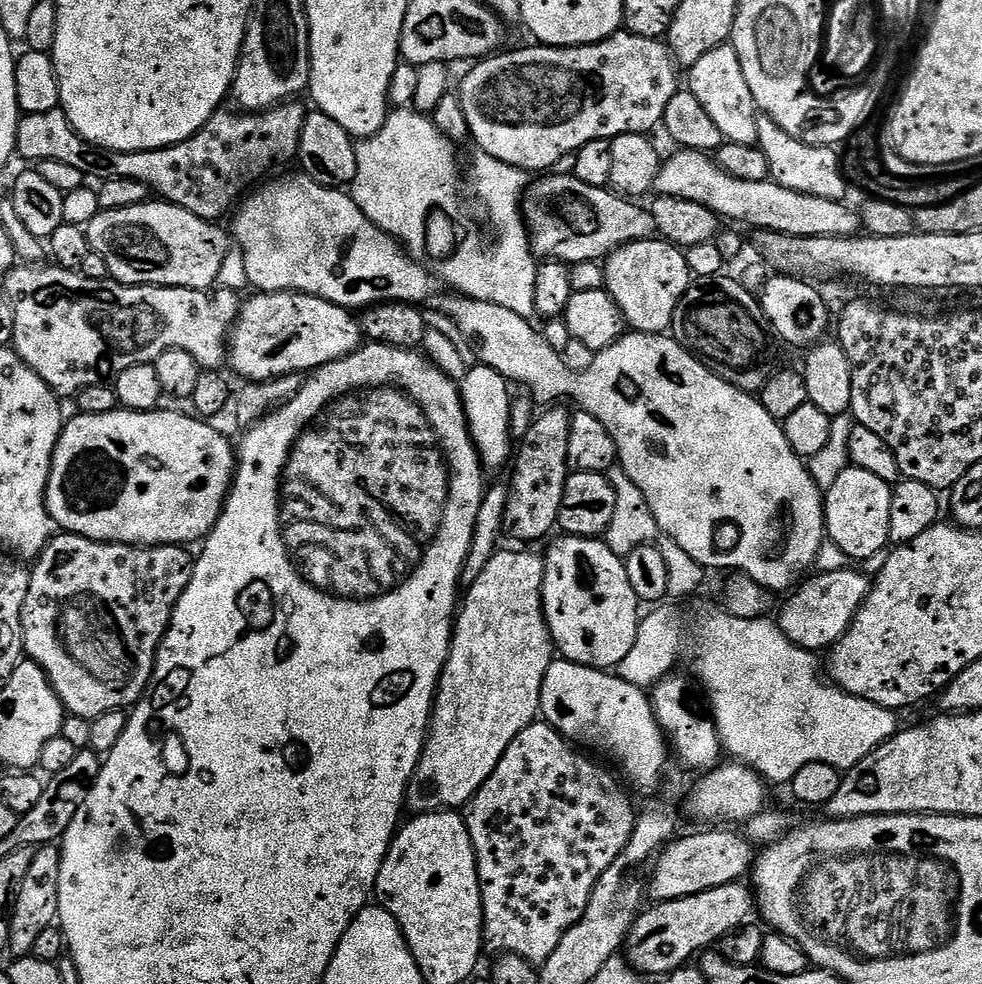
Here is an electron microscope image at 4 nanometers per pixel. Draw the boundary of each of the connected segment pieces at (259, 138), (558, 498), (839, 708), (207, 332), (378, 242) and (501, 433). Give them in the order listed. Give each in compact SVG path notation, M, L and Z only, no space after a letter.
M285 102L262 112L247 114L236 110L218 111L209 118L206 126L202 126L202 130L190 138L169 148L155 148L153 152L119 152L99 148L81 138L64 111L55 108L42 114L21 115L16 151L19 159L31 162L66 162L82 170L85 178L97 176L100 182L114 178L133 180L136 184L144 184L155 195L157 192L161 201L177 204L182 210L190 210L190 214L198 214L198 218L216 222L228 211L229 215L237 201L253 185L263 181L271 168L297 159L306 108L296 103L300 102Z
M564 406L545 407L541 411L544 413L541 416L539 413L533 419L526 435L519 437L520 449L516 448L514 452L514 463L511 465L511 468L513 467L512 484L507 485L508 501L505 504L502 528L507 535L509 532L516 540L540 540L551 528L557 527L558 510L562 506L562 490L570 475L566 446L568 445L570 422L572 421L569 409L560 407Z
M717 610L697 626L696 637L688 648L692 655L691 675L696 675L704 687L703 695L710 705L710 715L720 735L723 751L727 755L729 752L733 761L753 768L769 785L787 785L794 774L810 762L826 762L841 770L858 766L862 758L896 735L897 713L893 709L852 696L826 682L821 669L820 672L816 669L817 657L790 642L777 621L768 619L738 618Z
M17 266L3 277L2 290L10 298L10 306L14 310L14 334L12 335L12 343L10 345L12 351L18 354L18 358L22 358L22 362L26 362L26 366L30 366L30 370L34 370L34 374L38 374L38 378L42 378L42 382L46 382L46 386L50 386L57 397L74 398L86 386L94 386L101 383L102 378L115 377L117 372L126 370L126 366L134 366L135 364L151 364L157 358L158 354L162 354L166 350L173 348L174 350L186 350L186 354L190 354L190 358L197 360L204 370L216 370L223 365L226 360L226 341L232 330L232 323L236 320L238 311L237 293L217 287L215 290L205 290L203 288L157 288L155 286L133 286L131 284L121 284L120 281L114 279L95 280L94 278L86 278L79 272L71 268L62 268L59 266L51 266L52 268L44 268L45 266Z
M303 174L271 180L260 186L265 188L257 187L235 209L236 221L231 228L235 243L246 260L246 274L253 289L262 292L301 292L349 310L363 310L386 302L424 306L435 294L437 277L433 273L432 277L416 261L419 259L413 258L391 236L374 226L374 222L362 214L347 191L327 188Z
M483 366L475 367L472 369L469 367L463 373L465 374L464 381L462 379L459 381L460 401L464 403L468 432L472 435L473 443L476 444L476 453L480 463L485 469L490 470L490 468L500 468L504 463L507 465L510 460L512 436L508 422L514 396L513 393L508 393L509 380L502 374L498 374L498 370Z

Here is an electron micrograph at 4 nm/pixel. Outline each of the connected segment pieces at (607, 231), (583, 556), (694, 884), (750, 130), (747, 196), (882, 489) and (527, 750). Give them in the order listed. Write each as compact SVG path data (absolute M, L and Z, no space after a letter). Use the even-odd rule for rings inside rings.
M544 174L539 178L533 179L531 183L529 183L522 201L522 220L526 225L526 236L531 243L533 253L535 253L537 257L558 260L560 263L569 266L573 264L581 264L587 260L600 262L608 257L608 255L610 255L613 250L622 247L623 244L629 244L635 240L651 240L657 235L656 224L653 222L652 213L647 207L639 208L639 206L636 205L639 203L633 202L631 199L625 198L617 194L615 191L609 190L608 188L595 188L594 186L586 186L586 182L582 182L576 176L571 174L565 174L565 176L552 175L556 174Z
M557 535L544 557L544 581L540 598L544 621L555 651L563 659L587 668L615 669L630 654L640 629L642 602L626 578L622 557L603 539Z
M716 826L711 830L704 830L708 832L696 832L693 836L681 835L673 839L651 865L652 881L647 881L647 895L653 896L651 899L656 902L677 900L714 890L718 886L734 884L747 877L754 864L752 844L746 837L739 836L736 832L727 832L724 828L727 827Z
M731 43L720 44L710 54L698 58L694 66L687 69L687 91L698 98L702 110L710 114L714 126L722 130L725 141L729 144L753 146L758 138L758 109L754 102L754 94L750 94L750 86L746 86L746 74L742 74L742 66L738 62L738 54Z
M676 150L660 165L654 185L656 196L686 198L706 206L717 217L737 220L764 232L780 232L784 236L855 236L861 231L859 211L847 208L844 200L818 198L798 190L786 190L771 179L742 182L723 172L711 155L691 150Z
M849 466L823 493L827 539L839 546L849 561L863 562L879 557L889 547L892 490L893 485L878 478L878 474Z
M543 722L527 724L514 738L514 742L510 742L510 746L502 754L490 778L486 778L486 782L472 795L471 800L463 809L462 815L470 830L470 838L476 855L476 869L480 879L480 893L484 907L484 943L489 949L493 948L493 953L520 956L533 966L543 964L546 958L550 958L550 954L554 954L558 942L562 942L562 934L566 934L566 930L570 930L570 926L574 926L574 922L582 918L598 878L602 878L602 874L616 861L618 854L622 854L626 842L630 842L630 834L636 825L637 809L632 809L632 800L624 793L625 785L619 779L616 781L602 765L595 764L591 758L593 759L591 755L573 747L569 741L565 740L561 732L554 730L549 724ZM563 884L564 896L552 896Z

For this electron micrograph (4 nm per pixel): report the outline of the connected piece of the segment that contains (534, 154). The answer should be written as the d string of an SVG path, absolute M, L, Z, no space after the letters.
M621 30L597 44L579 44L576 48L535 47L520 48L517 52L502 53L503 51L501 51L499 54L493 54L481 59L479 62L473 63L469 67L472 69L465 74L464 81L461 82L460 88L458 87L460 106L462 108L462 114L468 123L468 134L471 143L476 143L477 145L475 147L479 151L484 152L487 156L493 156L498 162L509 164L515 168L523 168L529 174L540 174L545 170L555 169L552 167L563 156L571 157L582 146L586 146L586 142L594 142L595 140L606 140L610 142L615 136L621 136L627 132L651 133L651 128L655 124L657 127L663 121L666 106L670 102L670 98L674 98L674 94L678 91L678 84L676 84L678 65L673 60L667 43L660 40L642 38L641 36L636 36L633 32Z

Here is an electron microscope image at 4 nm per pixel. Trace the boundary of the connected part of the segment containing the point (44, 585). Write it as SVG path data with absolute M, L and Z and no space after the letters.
M56 534L48 541L39 556L35 557L30 568L30 590L26 594L26 602L22 606L20 621L22 622L22 638L24 639L24 651L27 659L30 659L44 671L51 682L52 688L58 694L58 698L64 704L64 711L70 716L81 716L87 720L98 718L107 712L119 712L131 709L139 704L140 697L148 690L148 680L156 665L156 652L164 641L164 635L168 629L168 623L172 621L172 615L176 609L178 598L186 590L186 586L192 577L194 556L187 547L179 544L154 544L141 546L138 544L107 544L91 540L85 536L73 536L71 534Z

